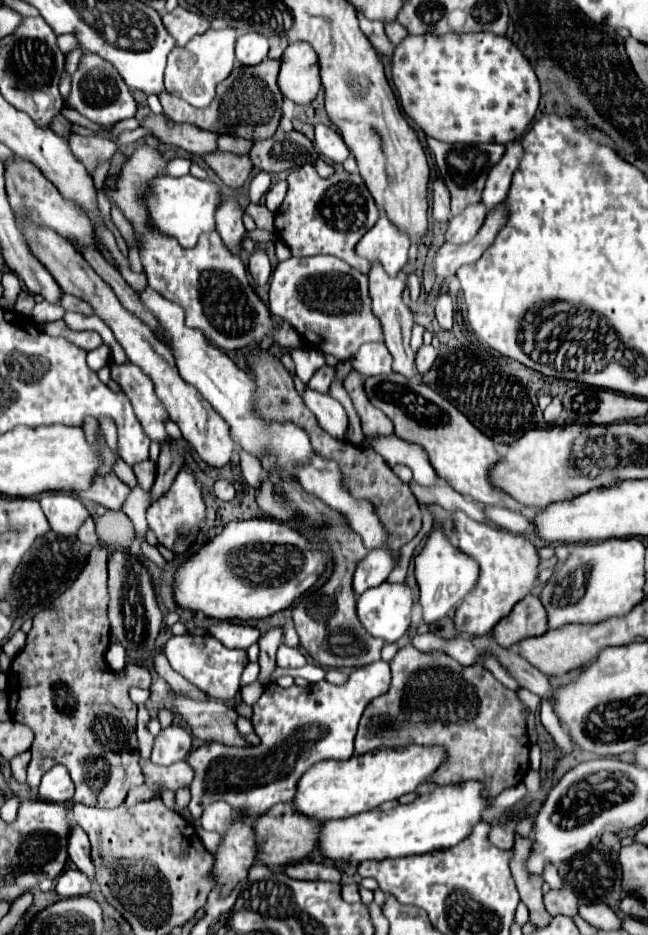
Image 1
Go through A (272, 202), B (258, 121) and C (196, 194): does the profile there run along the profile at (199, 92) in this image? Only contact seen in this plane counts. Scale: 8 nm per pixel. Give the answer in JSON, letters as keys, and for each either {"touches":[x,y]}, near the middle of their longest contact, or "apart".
{"A":"apart","B":{"touches":[210,102]},"C":"apart"}

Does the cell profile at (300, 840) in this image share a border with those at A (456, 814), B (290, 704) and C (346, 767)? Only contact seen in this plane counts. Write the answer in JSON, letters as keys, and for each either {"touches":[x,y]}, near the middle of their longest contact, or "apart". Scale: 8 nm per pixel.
{"A":{"touches":[318,835]},"B":{"touches":[272,807]},"C":{"touches":[304,814]}}

